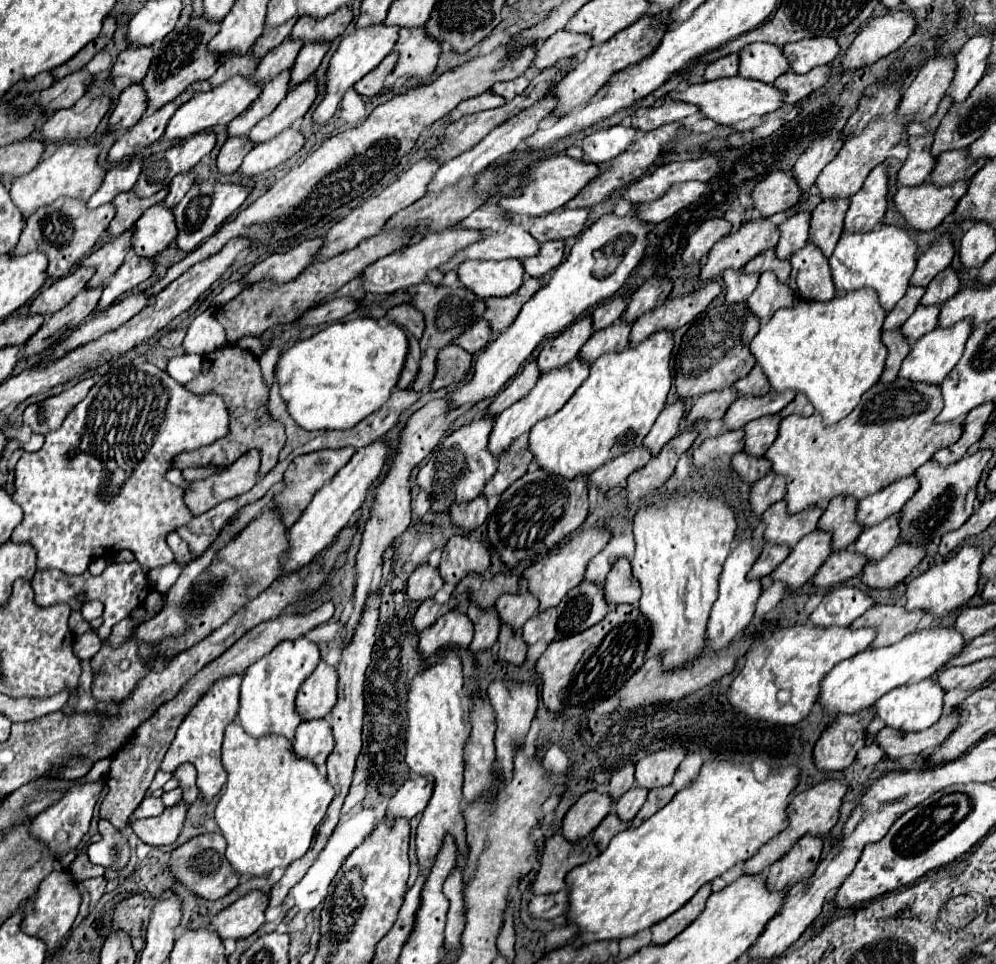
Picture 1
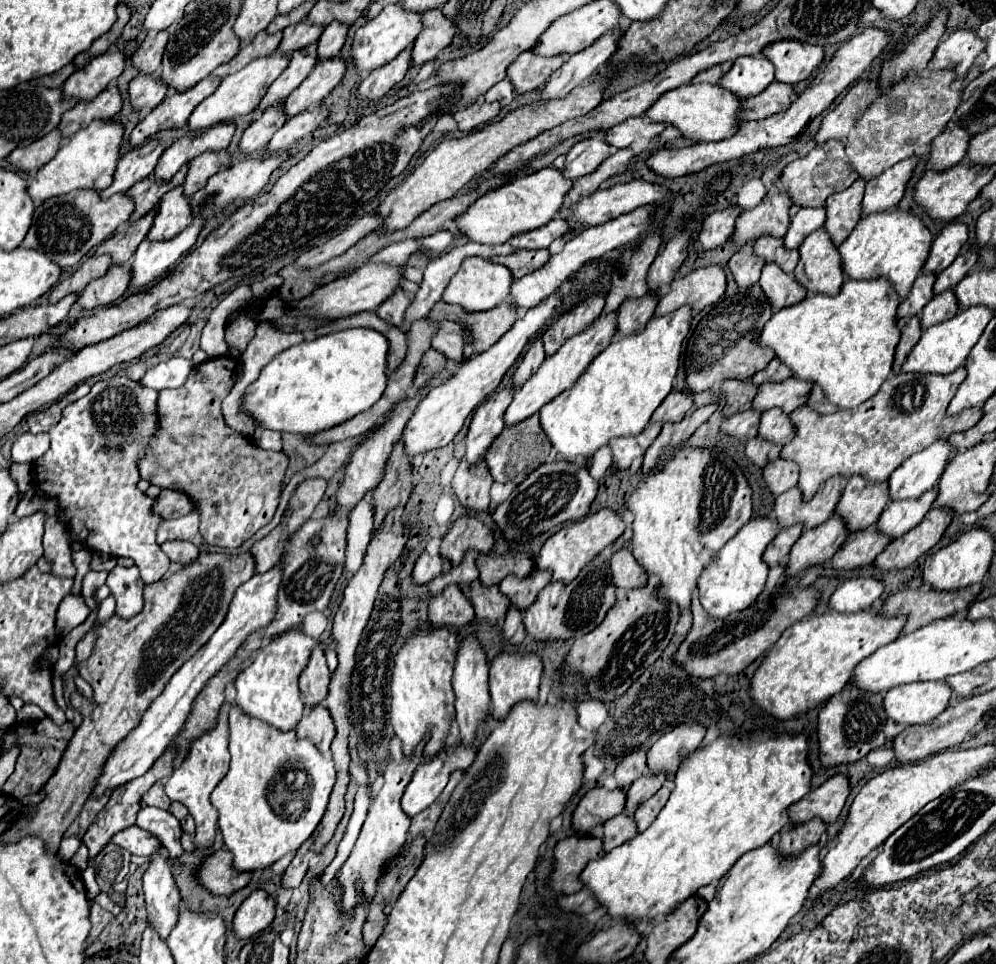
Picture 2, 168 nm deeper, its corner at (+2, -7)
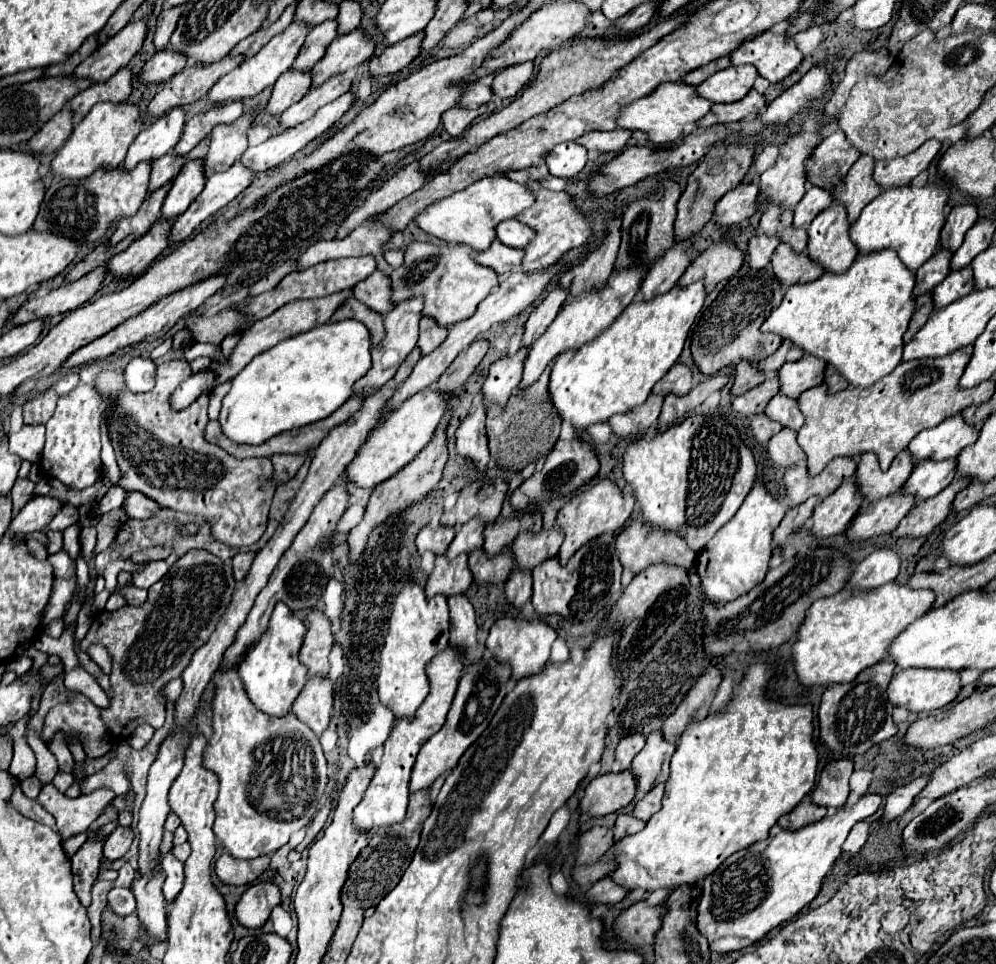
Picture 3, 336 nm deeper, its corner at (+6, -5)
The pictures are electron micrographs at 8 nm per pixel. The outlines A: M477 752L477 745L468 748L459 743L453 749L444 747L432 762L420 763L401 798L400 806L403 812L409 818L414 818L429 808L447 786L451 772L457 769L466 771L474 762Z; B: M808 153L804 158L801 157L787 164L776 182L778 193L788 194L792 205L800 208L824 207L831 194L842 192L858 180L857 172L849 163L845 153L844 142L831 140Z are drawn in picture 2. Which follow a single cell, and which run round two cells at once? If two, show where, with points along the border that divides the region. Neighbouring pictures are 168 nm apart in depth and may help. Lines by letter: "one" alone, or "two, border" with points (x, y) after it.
A: one
B: one

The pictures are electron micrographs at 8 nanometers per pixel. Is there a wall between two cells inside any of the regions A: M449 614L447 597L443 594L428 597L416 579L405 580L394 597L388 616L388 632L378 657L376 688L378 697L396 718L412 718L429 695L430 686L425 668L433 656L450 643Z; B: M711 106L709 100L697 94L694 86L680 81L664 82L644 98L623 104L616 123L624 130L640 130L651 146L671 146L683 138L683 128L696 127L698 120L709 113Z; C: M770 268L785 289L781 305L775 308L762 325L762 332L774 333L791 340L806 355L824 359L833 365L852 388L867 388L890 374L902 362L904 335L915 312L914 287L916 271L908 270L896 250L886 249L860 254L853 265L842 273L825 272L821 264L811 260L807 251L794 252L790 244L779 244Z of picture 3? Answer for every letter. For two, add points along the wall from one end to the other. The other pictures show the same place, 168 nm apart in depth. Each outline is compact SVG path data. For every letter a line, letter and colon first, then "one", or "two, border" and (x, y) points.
A: one
B: one
C: two, border (824, 273), (811, 281), (794, 283), (785, 289)

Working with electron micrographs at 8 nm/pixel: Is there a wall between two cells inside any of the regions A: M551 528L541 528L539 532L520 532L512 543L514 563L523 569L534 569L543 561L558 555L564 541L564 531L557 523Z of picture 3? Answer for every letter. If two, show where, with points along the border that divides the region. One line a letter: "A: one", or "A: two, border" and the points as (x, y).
A: one

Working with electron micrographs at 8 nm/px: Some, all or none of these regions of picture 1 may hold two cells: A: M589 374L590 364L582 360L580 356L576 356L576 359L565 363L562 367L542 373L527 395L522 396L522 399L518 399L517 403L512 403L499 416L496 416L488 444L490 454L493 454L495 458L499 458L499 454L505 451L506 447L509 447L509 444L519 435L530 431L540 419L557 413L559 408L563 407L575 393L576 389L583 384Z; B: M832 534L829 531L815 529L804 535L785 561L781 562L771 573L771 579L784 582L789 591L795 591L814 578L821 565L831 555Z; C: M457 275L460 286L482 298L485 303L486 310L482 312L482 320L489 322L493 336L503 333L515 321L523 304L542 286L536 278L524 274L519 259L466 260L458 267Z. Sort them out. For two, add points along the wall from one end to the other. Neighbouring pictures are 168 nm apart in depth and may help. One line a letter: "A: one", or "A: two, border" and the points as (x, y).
A: one
B: one
C: two, border (525, 275), (521, 284), (511, 294), (482, 298)

